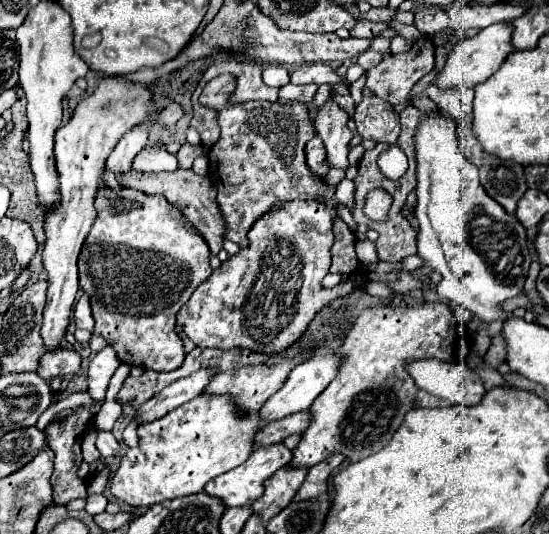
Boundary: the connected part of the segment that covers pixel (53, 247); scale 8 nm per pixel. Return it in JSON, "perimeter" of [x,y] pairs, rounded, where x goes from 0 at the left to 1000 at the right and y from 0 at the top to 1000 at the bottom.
{"perimeter":[[[186,140],[179,148],[168,178],[153,182],[128,227],[102,245],[102,316],[109,324],[109,391],[102,399],[87,399],[80,406],[84,429],[84,463],[77,474],[80,504],[87,511],[87,567],[80,579],[80,612],[77,631],[91,657],[109,650],[109,635],[124,612],[128,582],[142,549],[142,474],[146,463],[171,418],[171,365],[182,346],[182,328],[193,305],[193,294],[211,275],[215,260],[233,242],[251,234],[262,219],[277,212],[277,182],[270,182],[270,167],[255,155],[233,152],[219,140]]]}

